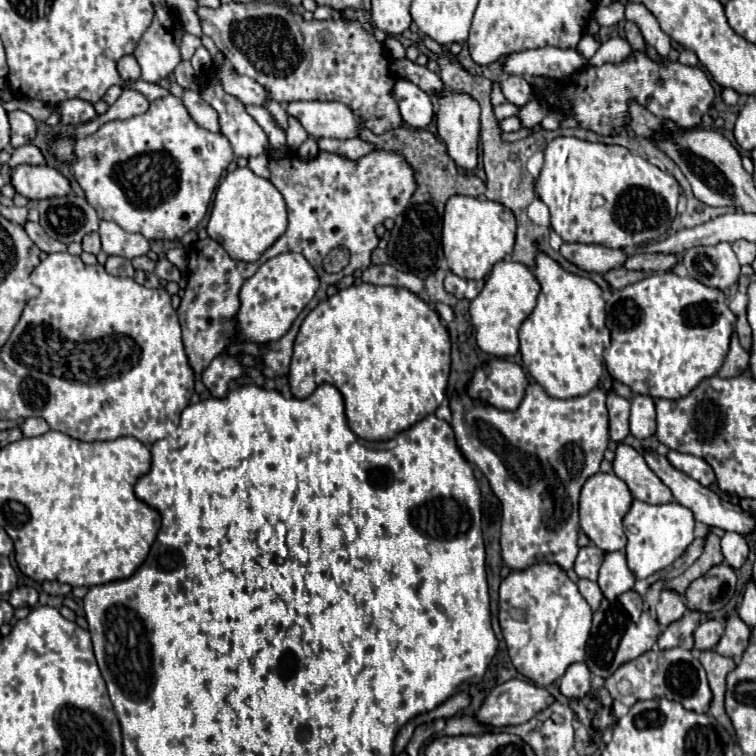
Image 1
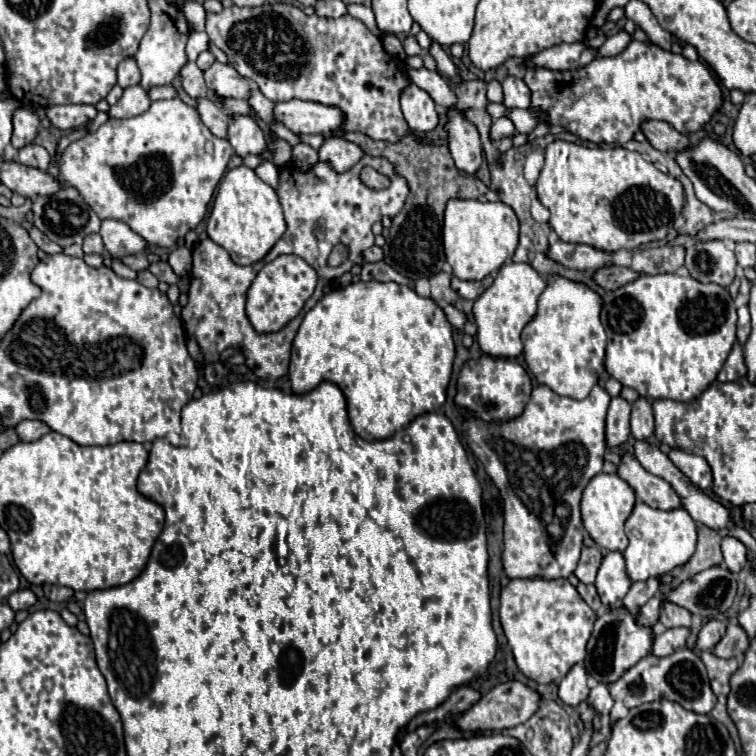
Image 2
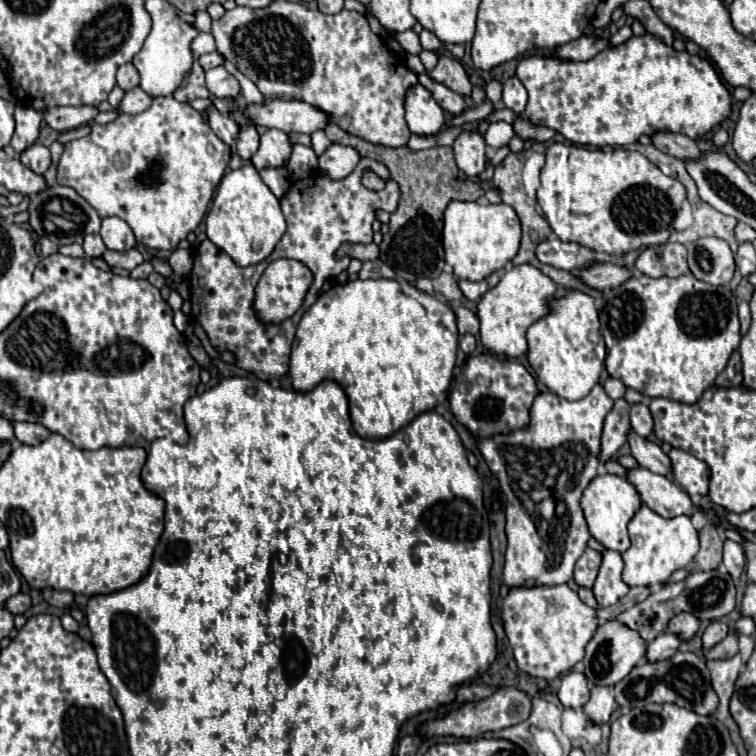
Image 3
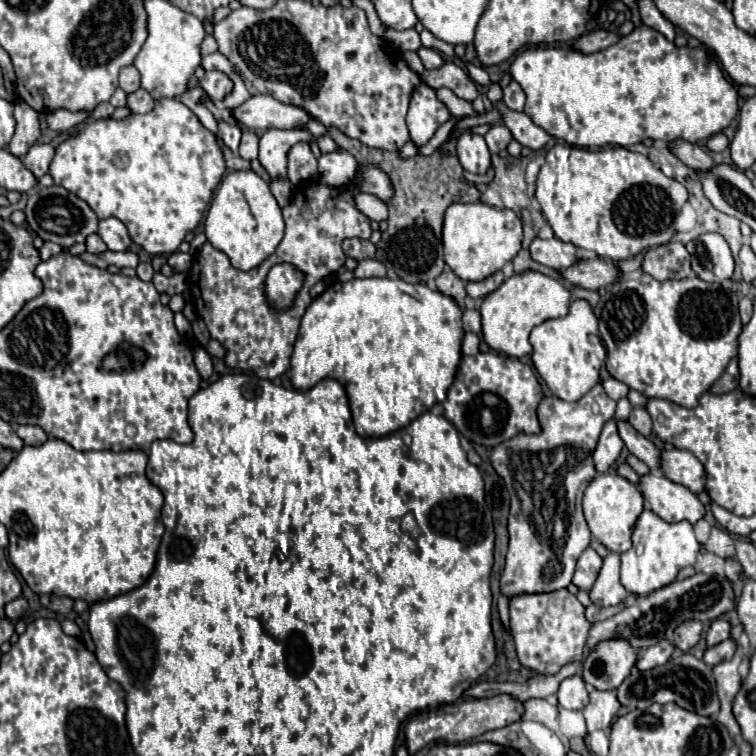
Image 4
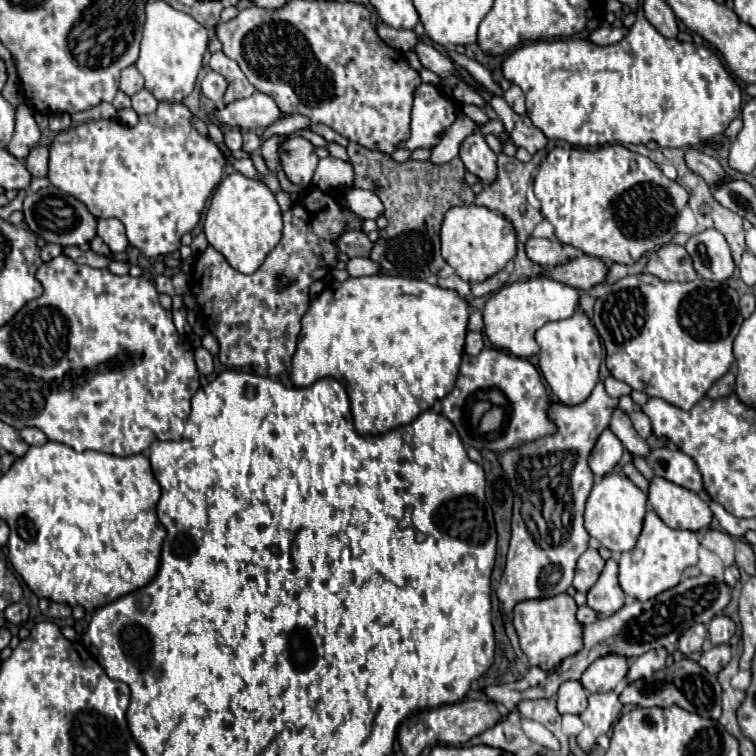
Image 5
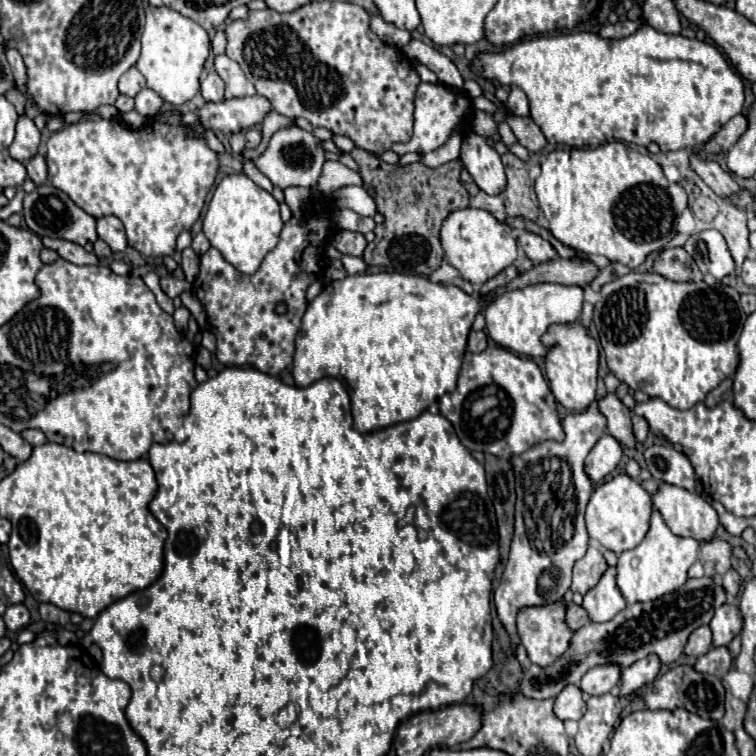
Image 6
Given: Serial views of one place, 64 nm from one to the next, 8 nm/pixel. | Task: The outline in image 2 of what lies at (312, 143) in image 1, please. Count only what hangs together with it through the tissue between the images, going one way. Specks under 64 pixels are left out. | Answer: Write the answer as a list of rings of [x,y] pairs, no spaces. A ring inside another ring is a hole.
[[[296,144],[292,148],[292,158],[294,158],[296,168],[306,170],[306,168],[310,168],[310,166],[314,166],[318,162],[318,152],[308,144]]]

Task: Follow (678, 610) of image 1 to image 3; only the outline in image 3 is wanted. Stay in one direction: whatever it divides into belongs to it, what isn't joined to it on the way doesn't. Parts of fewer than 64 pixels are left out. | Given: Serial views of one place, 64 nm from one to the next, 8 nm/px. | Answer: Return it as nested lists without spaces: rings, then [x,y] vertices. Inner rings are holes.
[[[680,612],[680,616],[672,618],[672,624],[668,624],[670,632],[676,632],[682,636],[682,640],[688,640],[698,630],[698,620],[690,612]]]

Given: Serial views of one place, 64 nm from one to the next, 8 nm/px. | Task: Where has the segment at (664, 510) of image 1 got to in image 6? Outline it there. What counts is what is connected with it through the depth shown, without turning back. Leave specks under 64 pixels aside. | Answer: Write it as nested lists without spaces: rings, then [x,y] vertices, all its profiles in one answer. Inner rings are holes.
[[[654,510],[650,516],[650,528],[644,536],[644,540],[632,548],[620,554],[618,558],[618,588],[628,604],[632,602],[650,602],[656,600],[668,592],[674,592],[680,588],[688,576],[688,568],[698,560],[700,542],[694,538],[684,538],[672,534],[672,530],[662,520],[660,512]]]

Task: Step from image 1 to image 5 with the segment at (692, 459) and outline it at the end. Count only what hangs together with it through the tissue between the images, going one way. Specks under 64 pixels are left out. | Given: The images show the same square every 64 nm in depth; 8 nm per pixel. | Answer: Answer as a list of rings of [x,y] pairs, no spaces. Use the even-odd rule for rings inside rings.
[[[656,448],[650,452],[646,462],[652,466],[656,476],[662,476],[678,486],[684,486],[696,494],[704,488],[702,474],[700,474],[696,462],[682,450]]]

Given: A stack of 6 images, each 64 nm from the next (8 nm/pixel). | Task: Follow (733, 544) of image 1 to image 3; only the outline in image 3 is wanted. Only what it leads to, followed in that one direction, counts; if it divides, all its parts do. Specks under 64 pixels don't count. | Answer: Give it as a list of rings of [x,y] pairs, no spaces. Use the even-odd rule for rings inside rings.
[[[732,540],[724,542],[724,566],[728,568],[728,574],[736,580],[744,566],[746,566],[746,558],[744,558],[744,546]]]

